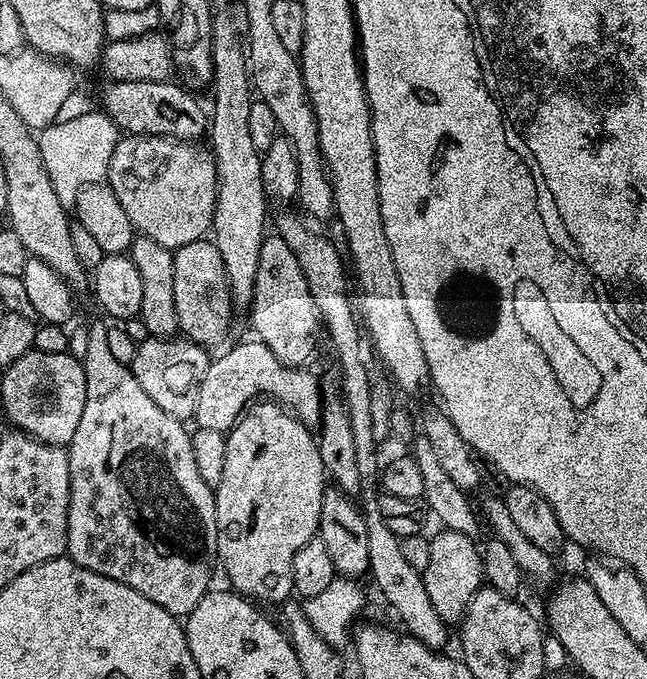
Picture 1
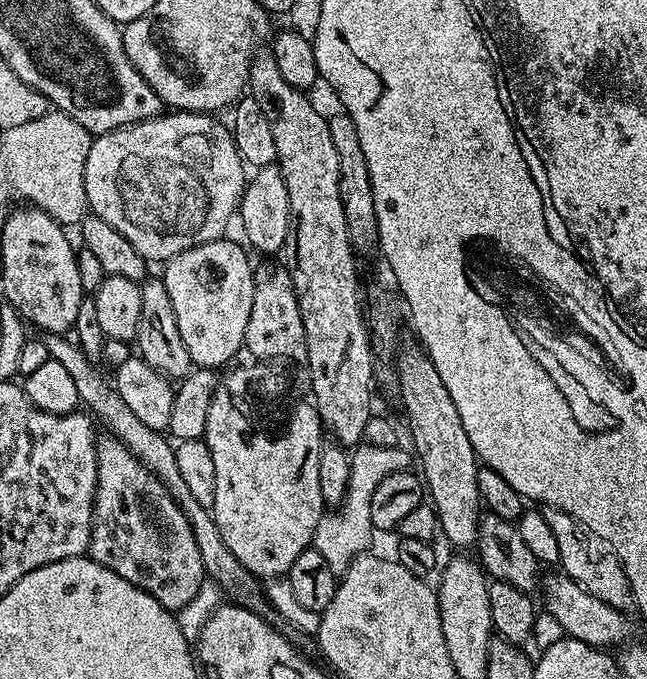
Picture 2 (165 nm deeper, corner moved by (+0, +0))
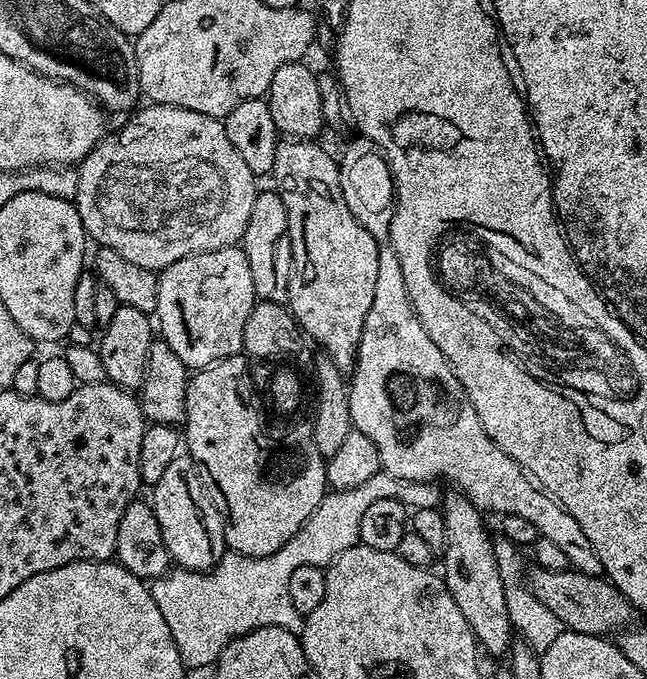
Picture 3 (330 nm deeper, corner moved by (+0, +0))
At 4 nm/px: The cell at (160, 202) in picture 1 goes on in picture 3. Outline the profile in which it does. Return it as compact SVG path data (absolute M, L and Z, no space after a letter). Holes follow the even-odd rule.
M149 103L147 107L144 109L141 107L135 113L137 116L121 132L116 132L113 136L112 133L105 135L104 139L96 145L96 149L85 160L81 160L78 165L78 190L74 197L74 203L82 218L85 233L91 239L93 236L99 247L118 250L118 254L122 254L122 258L143 268L153 270L169 268L174 262L199 252L213 252L239 245L244 239L246 222L250 222L250 209L254 206L254 198L258 191L258 185L256 185L258 178L250 170L250 166L246 166L246 162L242 162L242 157L238 155L238 150L234 150L230 138L226 138L223 123L215 116L198 114L194 110L175 108L169 104Z

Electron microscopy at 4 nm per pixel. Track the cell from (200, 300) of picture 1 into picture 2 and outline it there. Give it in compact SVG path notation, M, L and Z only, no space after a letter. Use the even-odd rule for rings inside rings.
M228 239L199 244L163 265L162 279L166 294L170 294L170 302L174 305L174 315L178 318L178 334L182 334L182 342L186 342L186 350L190 350L190 358L196 368L223 369L223 364L234 359L236 351L244 348L246 322L250 322L250 306L254 302L254 264L248 261L243 243L235 244Z

